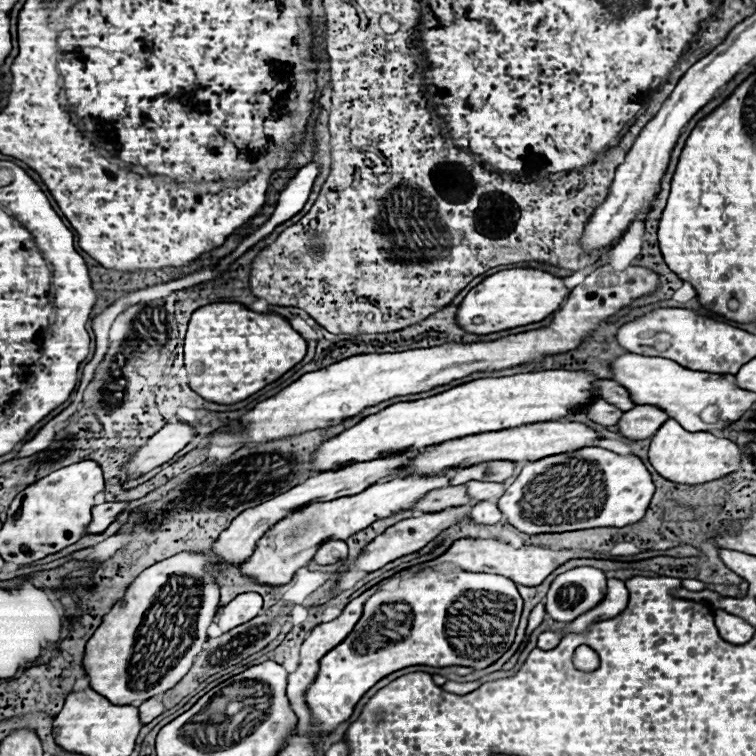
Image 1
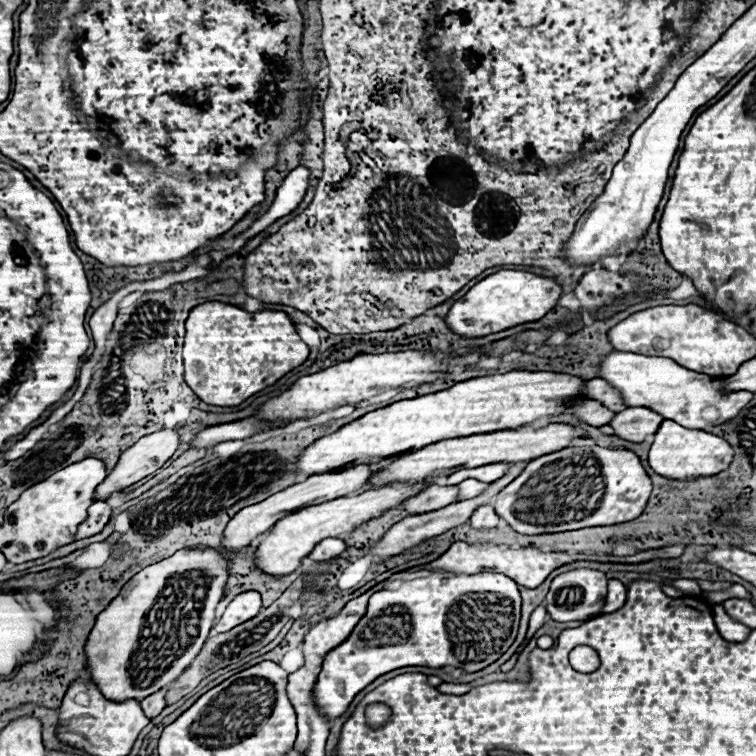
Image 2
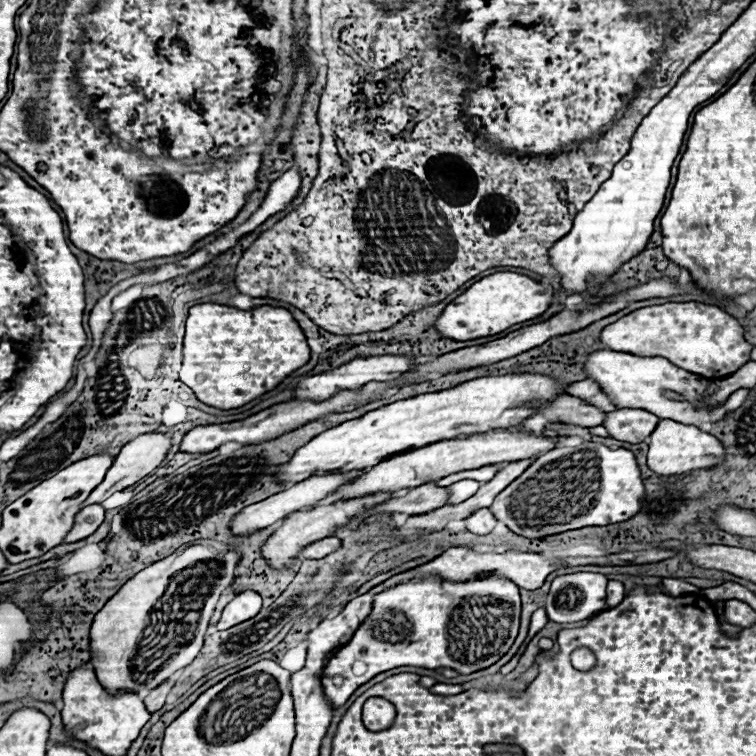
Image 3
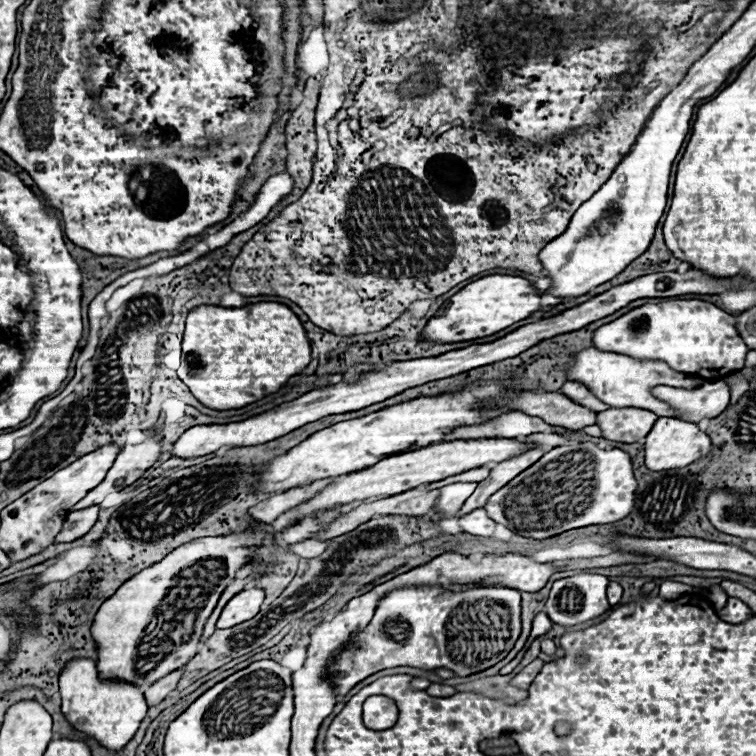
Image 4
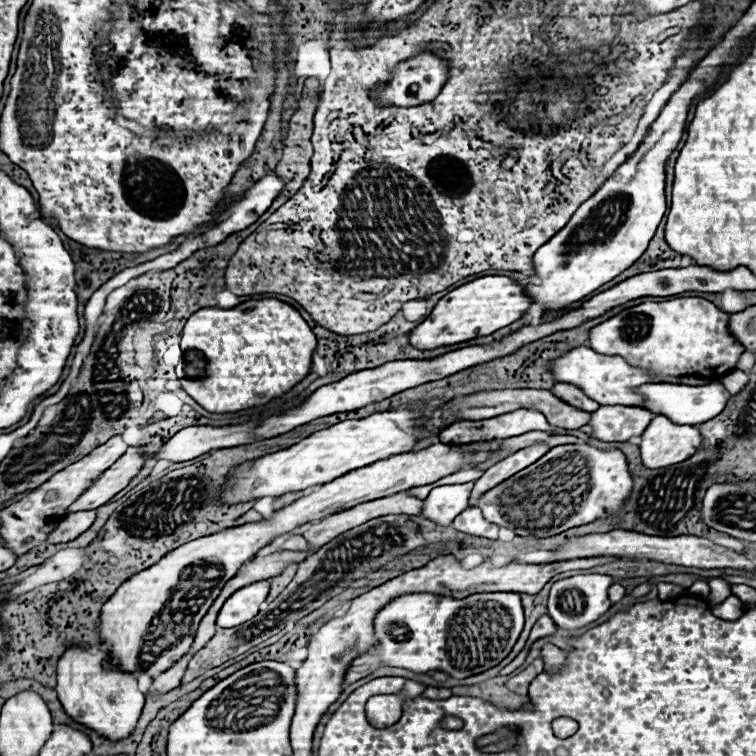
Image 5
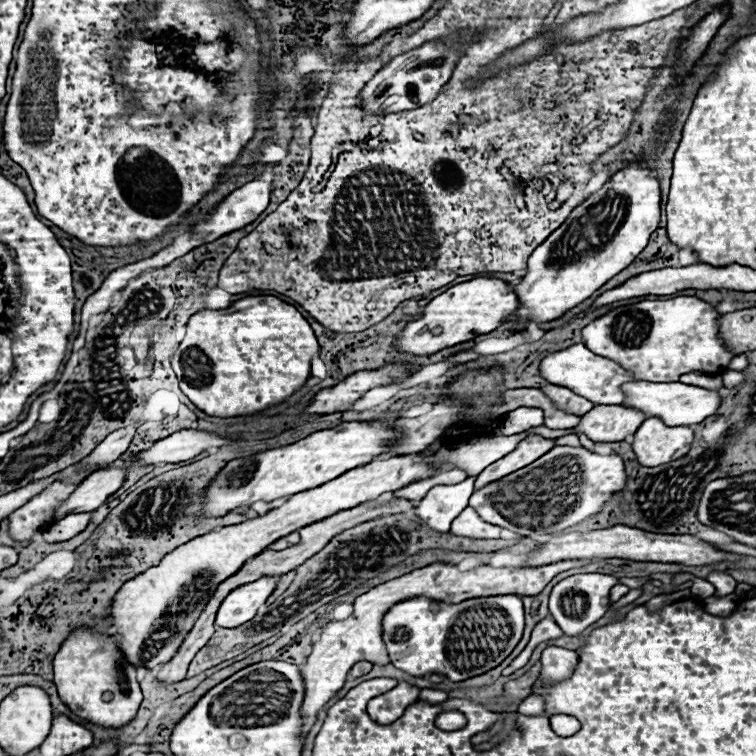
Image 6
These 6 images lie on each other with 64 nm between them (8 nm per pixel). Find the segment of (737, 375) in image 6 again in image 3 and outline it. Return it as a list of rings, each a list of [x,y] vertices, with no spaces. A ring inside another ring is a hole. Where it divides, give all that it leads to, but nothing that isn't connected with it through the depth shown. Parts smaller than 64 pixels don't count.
[[[598,350],[588,356],[586,372],[588,372],[588,378],[602,384],[602,390],[608,394],[608,398],[612,398],[612,402],[616,402],[618,408],[638,406],[644,410],[652,410],[652,414],[660,418],[672,418],[688,426],[700,426],[702,422],[718,422],[726,414],[732,414],[734,410],[738,410],[748,398],[748,390],[736,390],[730,394],[726,402],[718,404],[716,408],[708,408],[706,404],[702,404],[702,398],[706,396],[710,380],[700,374],[682,370],[660,356],[648,358],[648,356],[634,356],[628,352]],[[664,392],[676,392],[682,396],[682,400],[668,398]]]

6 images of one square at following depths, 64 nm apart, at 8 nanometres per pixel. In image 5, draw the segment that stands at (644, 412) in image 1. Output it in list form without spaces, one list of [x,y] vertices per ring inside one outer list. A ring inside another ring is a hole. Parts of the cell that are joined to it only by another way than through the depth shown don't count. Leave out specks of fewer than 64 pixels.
[[[600,406],[600,410],[592,412],[588,424],[594,428],[592,436],[602,442],[628,442],[630,438],[642,436],[644,430],[648,428],[648,422],[652,422],[654,416],[656,414],[652,414],[650,410],[636,408],[636,406]]]

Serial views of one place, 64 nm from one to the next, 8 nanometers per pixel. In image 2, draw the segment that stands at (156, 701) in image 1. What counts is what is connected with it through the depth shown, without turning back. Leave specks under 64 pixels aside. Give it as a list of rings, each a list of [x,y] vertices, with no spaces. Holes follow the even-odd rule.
[[[160,692],[152,694],[150,698],[144,698],[140,704],[142,704],[142,710],[144,710],[144,714],[146,714],[148,718],[158,716],[158,714],[164,710],[164,706],[166,706],[166,702],[164,702],[164,694],[160,694]]]

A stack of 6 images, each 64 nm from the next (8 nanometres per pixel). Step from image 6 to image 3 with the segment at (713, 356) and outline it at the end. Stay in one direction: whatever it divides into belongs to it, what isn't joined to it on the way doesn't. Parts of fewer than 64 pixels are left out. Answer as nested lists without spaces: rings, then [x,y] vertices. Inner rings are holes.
[[[668,302],[660,306],[646,306],[606,326],[602,342],[608,350],[628,352],[636,356],[664,356],[672,364],[704,374],[704,378],[724,378],[734,374],[744,362],[750,360],[754,344],[746,342],[744,328],[736,318],[718,306],[700,302]]]

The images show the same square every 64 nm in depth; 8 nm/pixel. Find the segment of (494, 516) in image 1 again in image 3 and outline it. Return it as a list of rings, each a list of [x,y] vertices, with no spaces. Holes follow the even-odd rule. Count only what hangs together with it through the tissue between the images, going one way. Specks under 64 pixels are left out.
[[[480,508],[480,510],[476,510],[470,518],[466,518],[464,520],[464,524],[466,524],[466,528],[470,530],[470,532],[474,532],[474,534],[488,534],[488,532],[492,532],[492,528],[496,526],[496,518],[494,518],[494,514],[490,512],[490,508]]]

